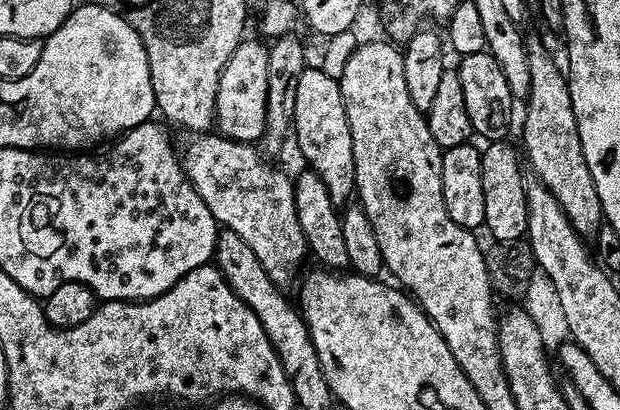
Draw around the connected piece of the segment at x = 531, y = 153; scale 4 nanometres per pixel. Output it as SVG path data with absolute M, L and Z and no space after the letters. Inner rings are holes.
M530 39L525 45L527 52L527 66L531 66L531 90L525 108L525 148L523 156L531 167L532 175L551 190L563 208L563 214L571 222L571 226L583 238L596 237L603 223L603 213L599 194L595 190L595 182L591 178L591 170L587 166L587 158L583 158L583 146L579 142L579 126L575 122L575 110L571 106L571 94L569 93L569 81L566 73L549 57L549 52L537 40Z

